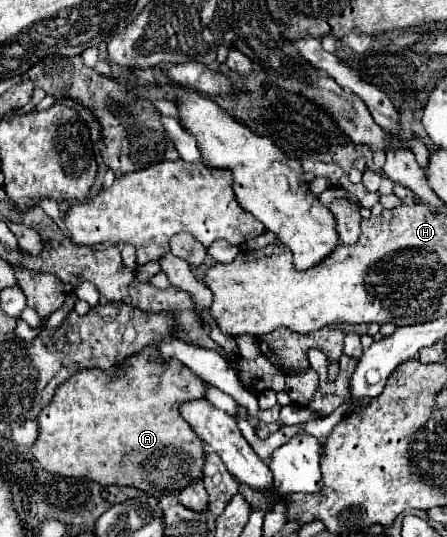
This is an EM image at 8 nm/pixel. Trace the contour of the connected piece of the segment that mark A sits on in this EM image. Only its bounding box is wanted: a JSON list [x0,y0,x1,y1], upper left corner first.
[32,345,208,497]

